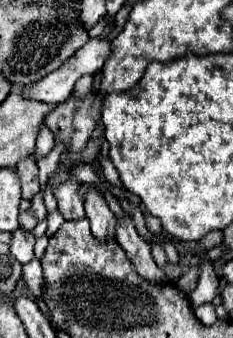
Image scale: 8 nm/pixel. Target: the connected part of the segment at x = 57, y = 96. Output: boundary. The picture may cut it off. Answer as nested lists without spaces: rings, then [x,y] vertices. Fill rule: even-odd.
[[[94,37],[84,47],[80,47],[70,59],[66,59],[60,65],[60,69],[56,69],[56,73],[50,73],[48,77],[32,85],[24,85],[22,95],[52,105],[64,103],[70,97],[74,83],[82,75],[94,75],[96,71],[100,71],[108,55],[110,55],[110,41]]]

